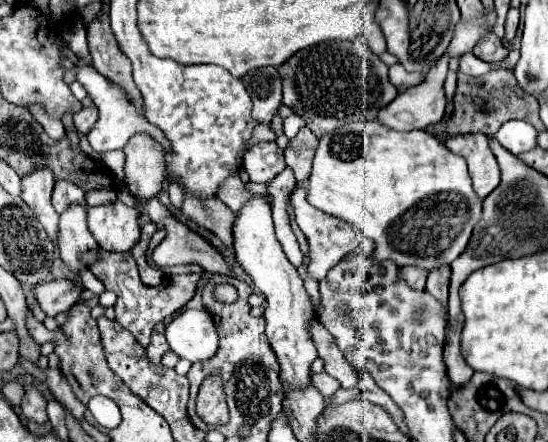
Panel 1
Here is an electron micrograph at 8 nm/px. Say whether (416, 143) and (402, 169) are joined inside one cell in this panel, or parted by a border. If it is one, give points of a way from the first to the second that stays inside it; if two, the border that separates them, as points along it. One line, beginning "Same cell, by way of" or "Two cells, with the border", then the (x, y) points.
Same cell, by way of (411, 156)

